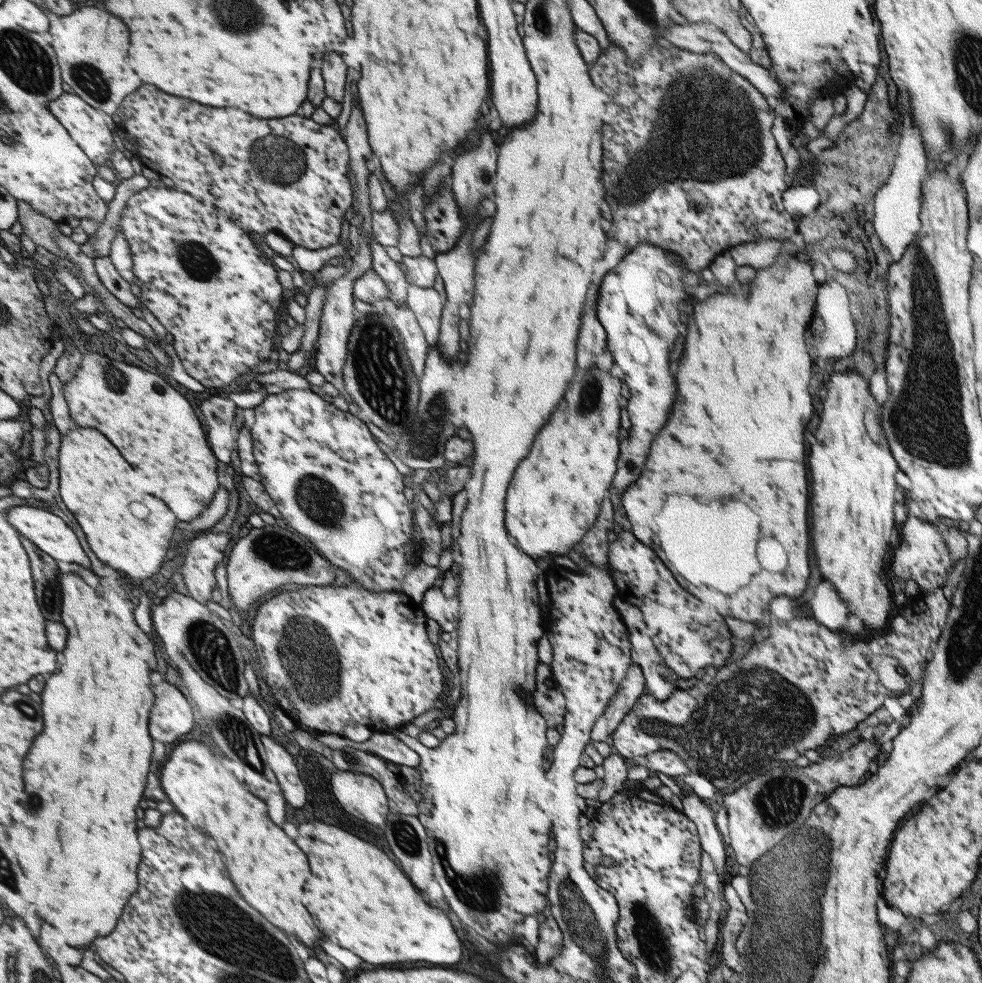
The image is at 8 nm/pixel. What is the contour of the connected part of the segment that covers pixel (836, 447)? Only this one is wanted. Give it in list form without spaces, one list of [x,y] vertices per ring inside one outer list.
[[[846,372],[844,374],[832,374],[830,378],[830,386],[828,386],[828,396],[822,404],[822,420],[820,420],[820,428],[816,430],[816,444],[812,448],[812,480],[816,480],[816,484],[812,484],[812,488],[816,488],[816,496],[812,496],[812,530],[816,526],[816,542],[814,542],[814,532],[812,532],[812,544],[816,544],[816,564],[822,572],[822,578],[832,582],[840,594],[840,598],[848,604],[850,612],[858,618],[864,620],[864,626],[870,626],[870,628],[883,628],[884,624],[888,622],[888,610],[890,610],[890,594],[878,574],[882,572],[882,566],[884,566],[884,552],[886,552],[886,546],[890,542],[890,536],[892,536],[892,530],[894,530],[894,494],[898,490],[896,486],[896,480],[894,480],[894,474],[898,472],[901,468],[895,457],[891,448],[888,446],[884,437],[881,438],[881,441],[876,444],[874,440],[868,434],[866,426],[864,425],[864,416],[866,416],[866,411],[869,408],[877,408],[878,405],[876,399],[872,396],[872,393],[869,389],[869,379],[860,376],[859,374],[850,374]]]

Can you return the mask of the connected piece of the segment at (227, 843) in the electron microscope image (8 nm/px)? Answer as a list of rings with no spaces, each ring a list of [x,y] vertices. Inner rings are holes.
[[[186,742],[176,748],[162,774],[164,788],[176,810],[220,842],[222,852],[230,860],[228,868],[232,878],[240,884],[240,892],[248,896],[248,902],[274,920],[276,926],[292,932],[292,936],[298,934],[304,944],[312,948],[320,946],[324,932],[302,902],[306,884],[314,876],[310,858],[298,842],[272,820],[268,804],[224,766],[222,754],[216,754],[204,742]]]

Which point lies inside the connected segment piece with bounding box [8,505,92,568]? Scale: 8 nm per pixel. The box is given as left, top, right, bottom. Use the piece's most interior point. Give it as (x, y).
(48, 529)

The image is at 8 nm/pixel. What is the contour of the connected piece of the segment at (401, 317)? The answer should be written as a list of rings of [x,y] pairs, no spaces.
[[[384,298],[382,301],[389,309],[388,315],[392,319],[394,327],[398,330],[400,336],[402,336],[402,342],[404,342],[406,355],[408,356],[414,375],[421,378],[424,375],[425,360],[429,349],[416,315],[406,302],[393,308],[394,304],[389,298]]]

